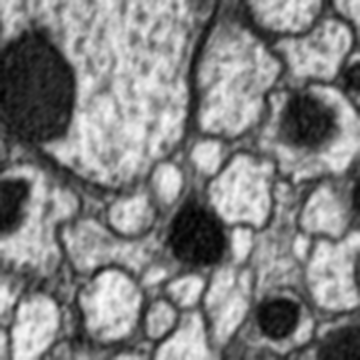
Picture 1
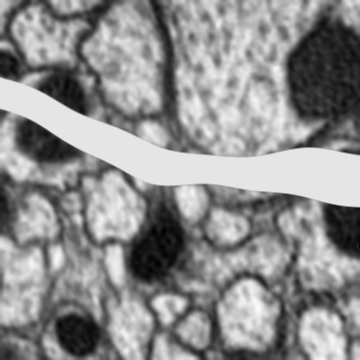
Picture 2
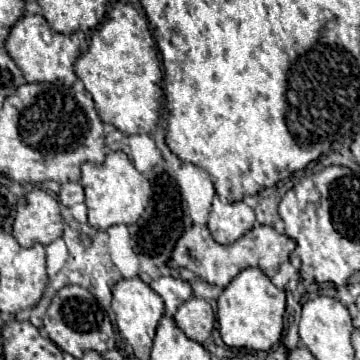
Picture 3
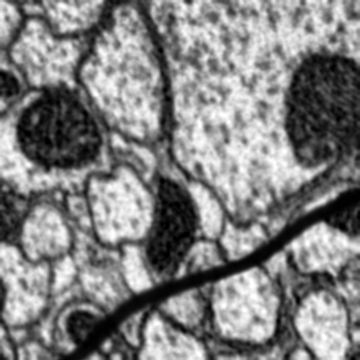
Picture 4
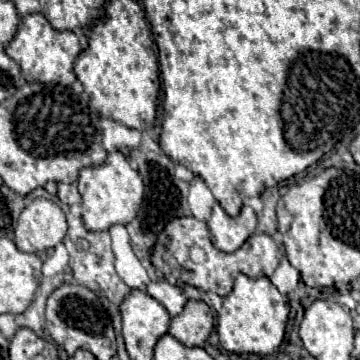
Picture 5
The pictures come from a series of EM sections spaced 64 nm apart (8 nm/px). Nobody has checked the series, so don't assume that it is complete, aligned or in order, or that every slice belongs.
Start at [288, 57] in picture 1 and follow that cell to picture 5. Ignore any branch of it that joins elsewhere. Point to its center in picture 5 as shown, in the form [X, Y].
[46, 56]

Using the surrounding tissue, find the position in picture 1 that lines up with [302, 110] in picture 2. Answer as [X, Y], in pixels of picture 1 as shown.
[62, 133]

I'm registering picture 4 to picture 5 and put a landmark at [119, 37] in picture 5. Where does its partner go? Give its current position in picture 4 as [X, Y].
[121, 41]

